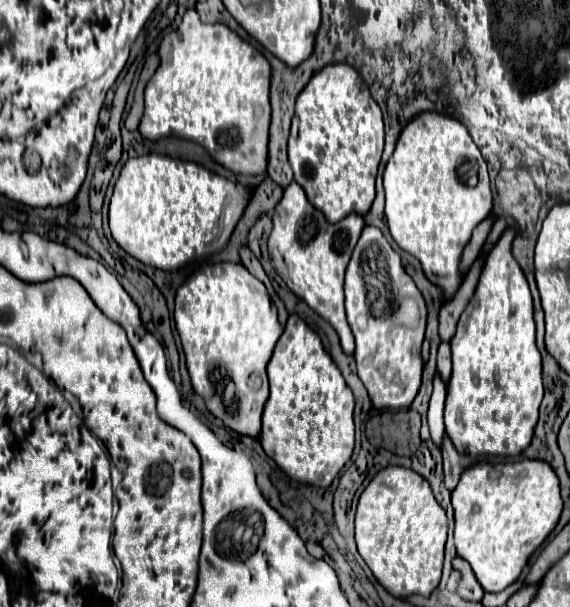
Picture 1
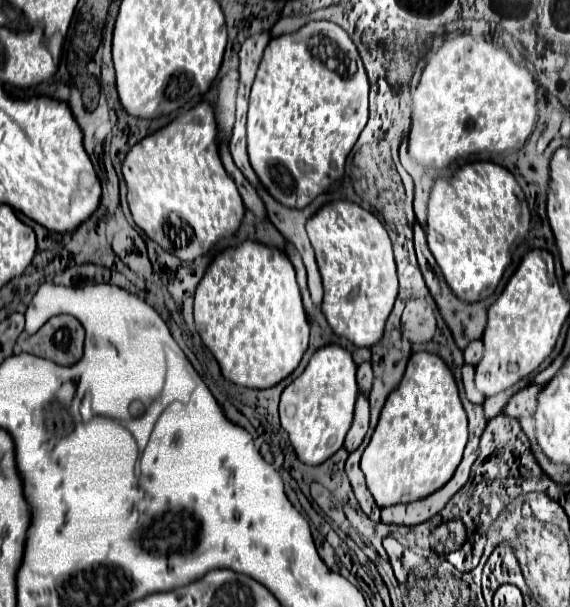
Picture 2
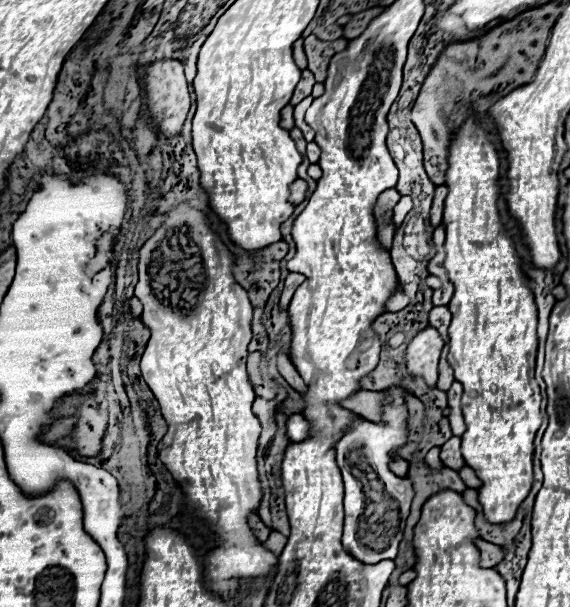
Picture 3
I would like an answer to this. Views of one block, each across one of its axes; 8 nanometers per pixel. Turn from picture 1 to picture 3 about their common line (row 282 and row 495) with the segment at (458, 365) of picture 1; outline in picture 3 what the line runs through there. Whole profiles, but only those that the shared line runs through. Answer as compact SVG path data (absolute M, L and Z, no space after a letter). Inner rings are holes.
M476 116L468 118L458 130L456 136L450 144L450 156L448 156L448 172L446 172L446 186L448 186L448 196L444 200L444 226L446 226L446 260L444 260L444 268L448 272L450 282L454 284L454 296L448 304L450 312L452 312L452 322L448 328L448 362L454 368L454 376L456 380L464 386L464 394L462 394L462 414L464 414L464 422L466 422L466 432L462 434L462 456L466 460L466 466L470 466L476 476L482 480L482 486L478 488L478 500L482 504L482 512L484 518L492 524L506 524L516 516L518 506L524 502L524 498L528 496L530 488L532 488L532 456L534 456L534 436L536 430L542 424L542 416L540 416L540 386L534 378L534 360L536 360L536 348L538 348L538 336L536 336L536 304L534 304L534 294L528 288L528 280L520 270L520 260L514 254L512 242L502 236L502 224L500 224L500 216L498 216L498 208L496 208L496 200L498 200L498 154L492 146L492 142L488 140L488 132L484 128L480 128Z

